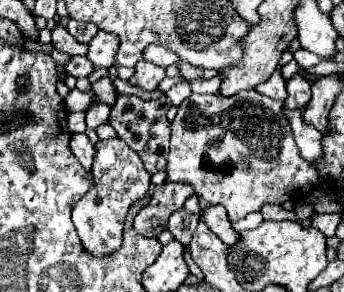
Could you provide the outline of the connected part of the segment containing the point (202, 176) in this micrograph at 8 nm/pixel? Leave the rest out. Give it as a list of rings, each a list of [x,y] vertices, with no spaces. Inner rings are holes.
[[[244,90],[230,100],[220,100],[216,94],[192,94],[180,108],[172,126],[170,152],[166,172],[170,182],[192,184],[196,196],[208,204],[222,204],[232,222],[258,212],[264,204],[284,204],[286,200],[302,200],[320,184],[320,172],[308,164],[292,138],[292,128],[284,116],[280,100]]]

